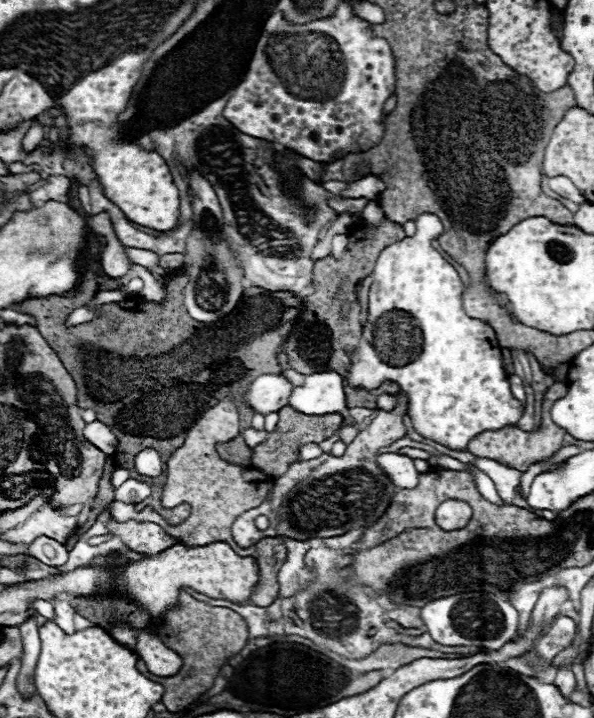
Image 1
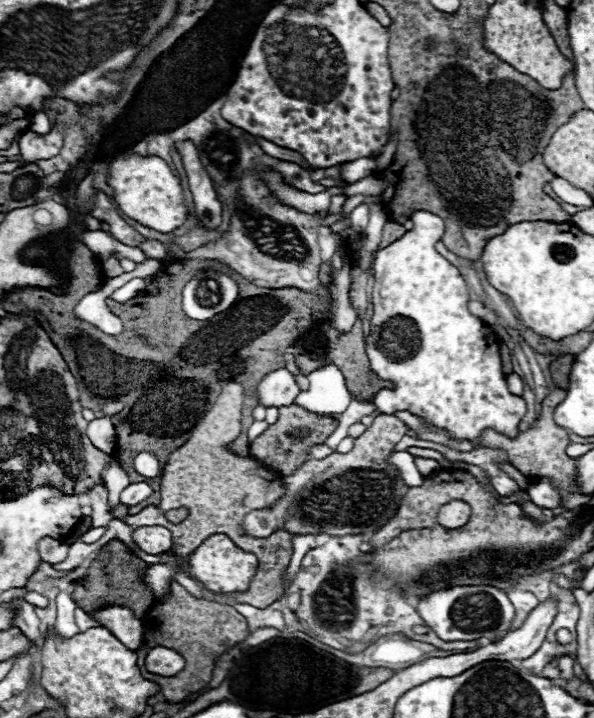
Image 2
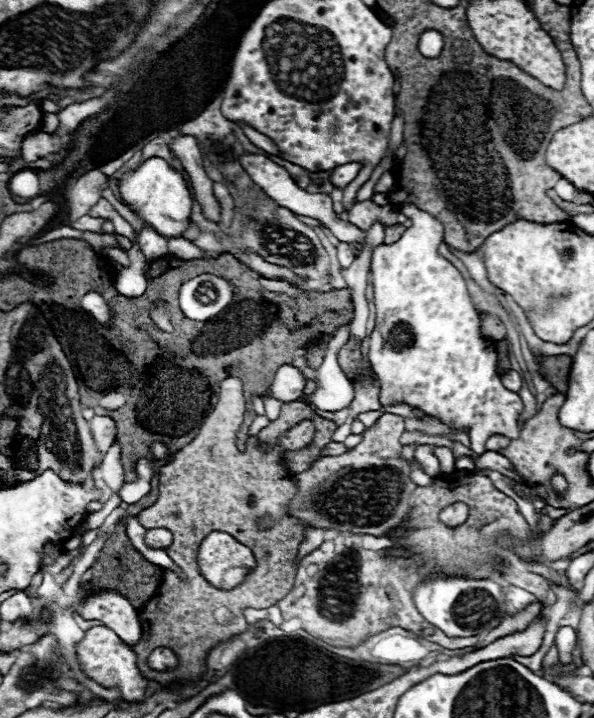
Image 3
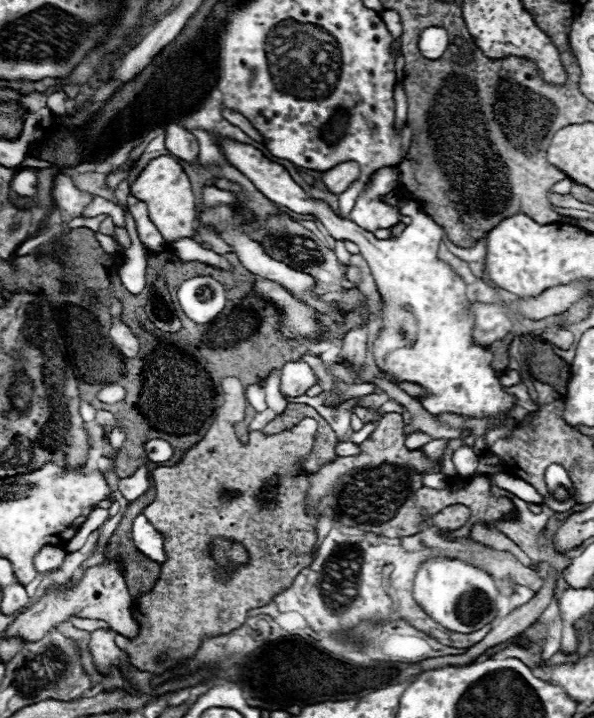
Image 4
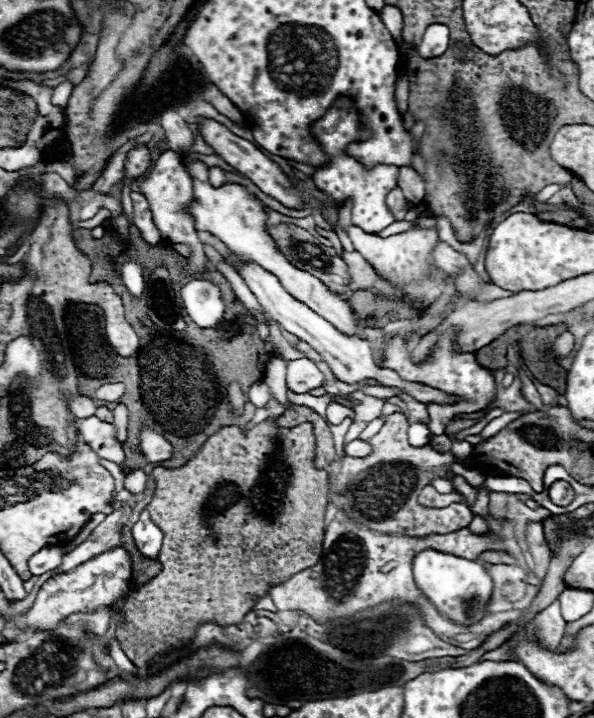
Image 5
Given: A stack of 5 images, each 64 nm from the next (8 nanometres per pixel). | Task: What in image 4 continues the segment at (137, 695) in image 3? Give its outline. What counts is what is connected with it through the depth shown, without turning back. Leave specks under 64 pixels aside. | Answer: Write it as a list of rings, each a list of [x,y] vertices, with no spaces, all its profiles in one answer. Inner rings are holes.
[[[96,630],[90,638],[90,652],[94,656],[96,666],[106,672],[106,666],[124,666],[128,662],[128,656],[114,644],[114,630]]]

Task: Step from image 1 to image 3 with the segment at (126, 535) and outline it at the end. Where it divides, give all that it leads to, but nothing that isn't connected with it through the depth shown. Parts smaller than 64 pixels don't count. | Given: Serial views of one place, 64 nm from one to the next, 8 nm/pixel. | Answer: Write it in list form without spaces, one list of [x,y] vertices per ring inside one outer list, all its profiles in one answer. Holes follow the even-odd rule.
[[[152,528],[146,534],[146,544],[154,548],[168,548],[170,540],[172,540],[172,534],[166,528]]]

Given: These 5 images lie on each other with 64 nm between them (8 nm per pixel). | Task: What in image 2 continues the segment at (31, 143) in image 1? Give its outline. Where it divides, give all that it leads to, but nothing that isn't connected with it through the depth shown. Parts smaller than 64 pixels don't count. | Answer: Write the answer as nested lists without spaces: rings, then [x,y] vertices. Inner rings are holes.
[[[38,112],[34,116],[34,120],[32,120],[32,124],[30,124],[28,130],[36,132],[36,134],[48,134],[52,130],[52,118],[48,114],[44,114],[44,112]]]

